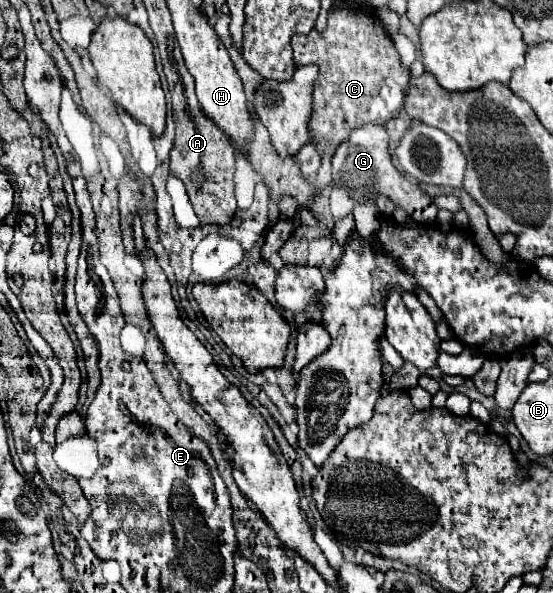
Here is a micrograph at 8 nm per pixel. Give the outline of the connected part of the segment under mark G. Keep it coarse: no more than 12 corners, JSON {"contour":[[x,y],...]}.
{"contour":[[384,126],[356,128],[332,156],[352,200],[380,194],[430,226],[438,208],[392,164]]}

